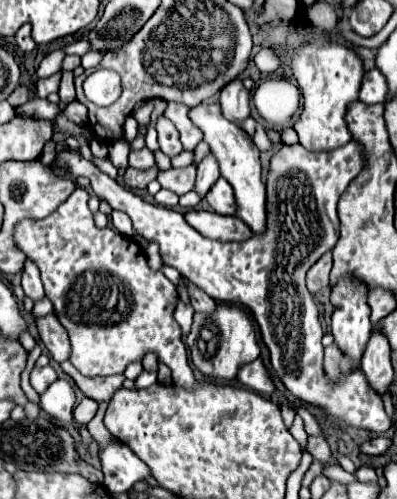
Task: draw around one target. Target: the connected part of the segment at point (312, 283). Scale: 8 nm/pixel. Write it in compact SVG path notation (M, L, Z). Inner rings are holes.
M327 252L327 254L323 254L319 258L317 264L311 266L311 270L307 272L307 288L309 288L311 294L315 294L315 292L319 292L319 290L323 290L323 288L329 286L331 264L333 264L331 262L331 252Z

